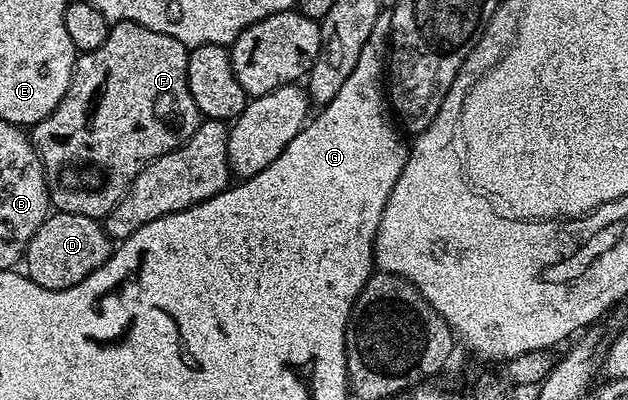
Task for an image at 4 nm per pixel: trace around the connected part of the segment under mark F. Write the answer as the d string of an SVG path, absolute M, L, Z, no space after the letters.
M117 20L109 27L106 42L102 42L102 46L98 46L98 50L90 50L77 55L76 69L72 72L70 86L66 90L62 102L58 102L58 106L49 116L42 118L30 128L30 139L36 148L36 153L40 155L40 161L44 164L44 179L48 181L48 199L55 211L97 218L107 216L108 211L128 193L128 186L135 176L151 160L157 160L162 154L174 151L196 133L196 129L202 123L202 117L188 89L189 51L190 49L185 44L178 42L178 38L170 38L170 34L158 34L158 30L150 30L146 26L135 24L133 20Z

